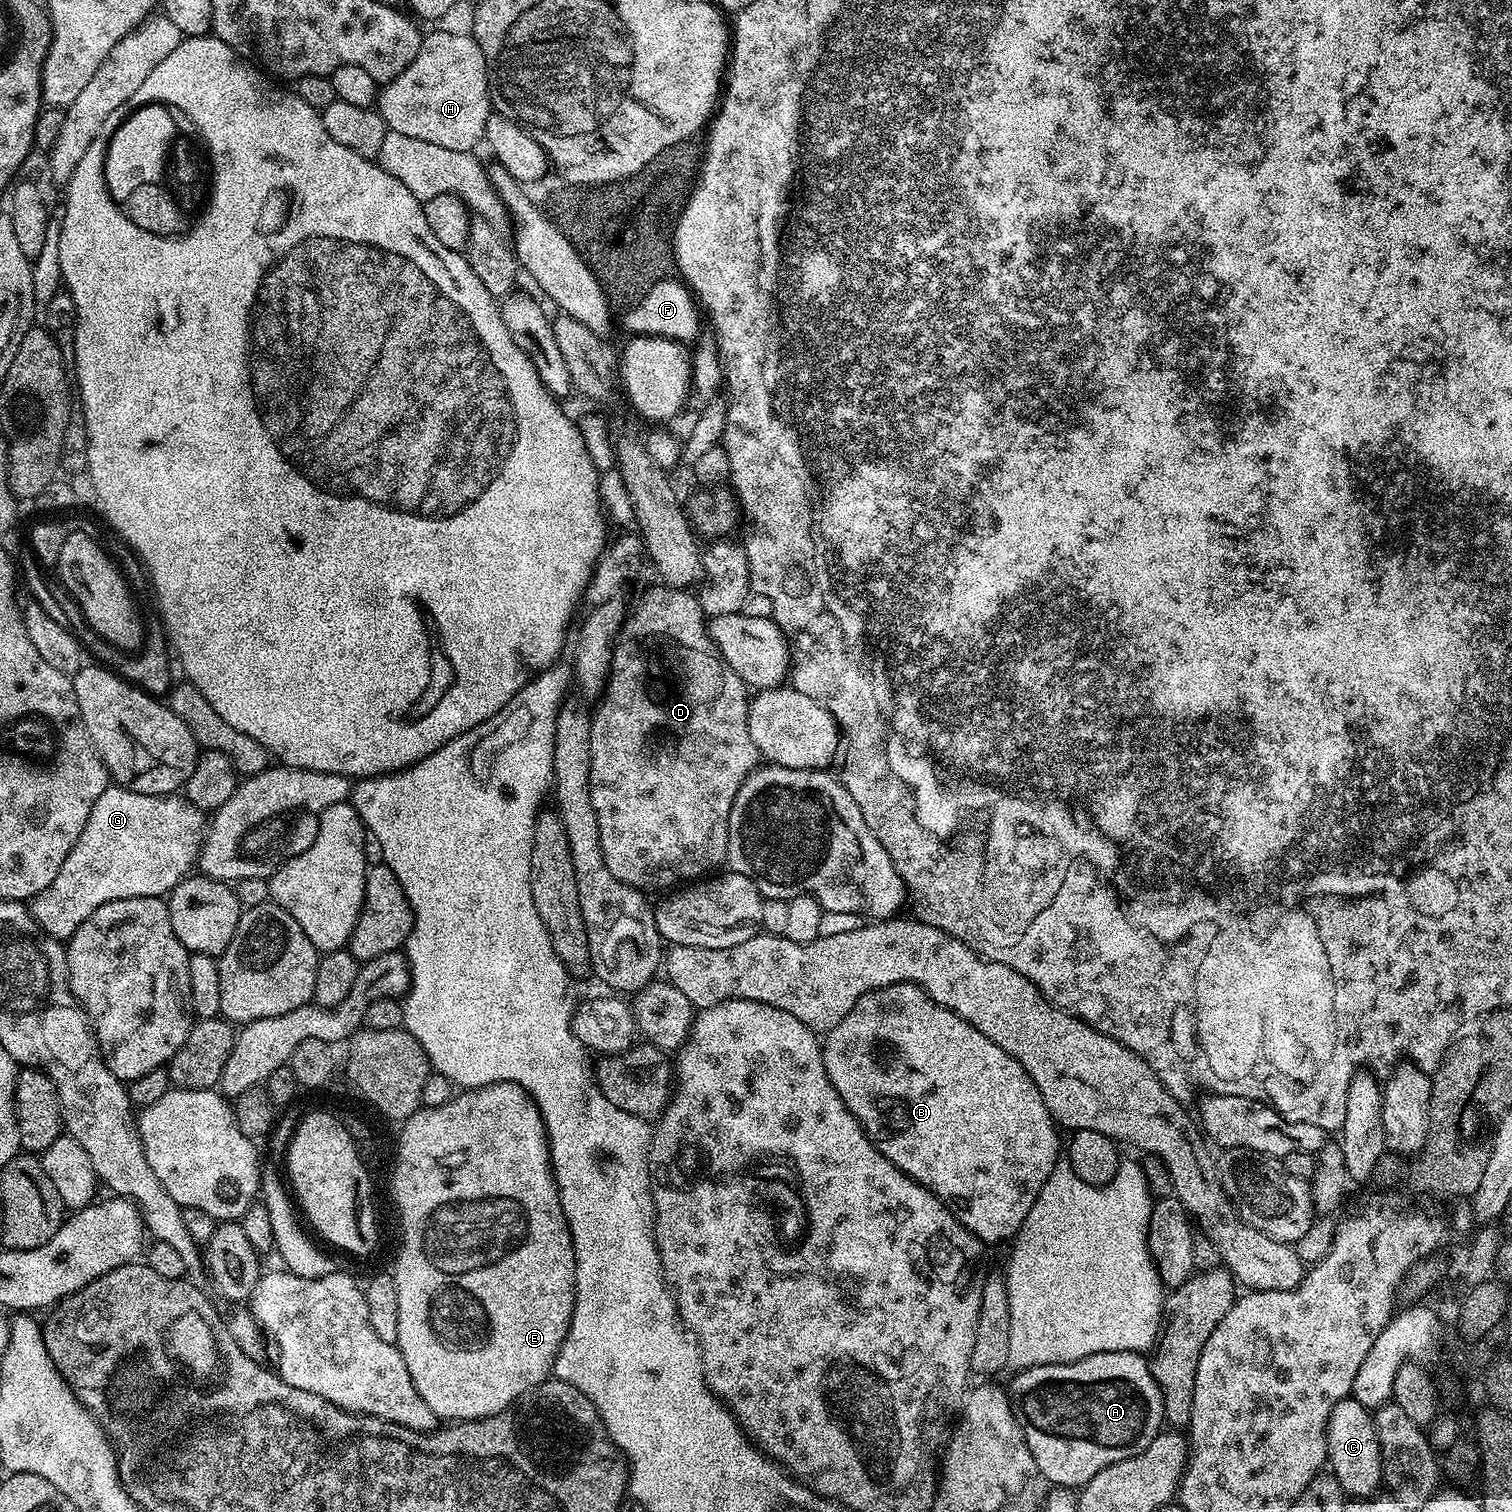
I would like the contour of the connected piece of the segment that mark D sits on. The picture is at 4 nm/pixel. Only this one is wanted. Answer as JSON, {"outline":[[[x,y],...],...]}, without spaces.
{"outline":[[[661,587],[661,592],[648,592],[636,604],[636,609],[627,613],[623,624],[619,625],[612,646],[612,662],[602,695],[599,697],[596,712],[592,716],[590,730],[590,798],[594,802],[594,814],[598,818],[598,831],[601,834],[602,854],[614,878],[638,888],[645,894],[653,894],[659,888],[672,890],[685,882],[696,882],[715,873],[719,864],[728,859],[728,823],[730,810],[738,790],[746,782],[751,772],[761,763],[760,751],[750,738],[748,725],[749,689],[730,670],[730,666],[720,656],[718,646],[708,633],[708,620],[699,599],[691,591]]]}

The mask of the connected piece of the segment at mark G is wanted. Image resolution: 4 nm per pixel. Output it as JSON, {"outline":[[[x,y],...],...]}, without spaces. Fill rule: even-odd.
{"outline":[[[110,786],[100,795],[98,802],[94,802],[94,810],[90,810],[90,818],[66,862],[62,862],[62,870],[58,870],[54,882],[32,897],[30,915],[40,925],[41,933],[64,942],[76,933],[86,918],[90,918],[90,914],[94,914],[94,910],[98,910],[98,906],[126,898],[167,897],[193,871],[200,847],[204,844],[205,831],[205,813],[179,795],[151,796]]]}

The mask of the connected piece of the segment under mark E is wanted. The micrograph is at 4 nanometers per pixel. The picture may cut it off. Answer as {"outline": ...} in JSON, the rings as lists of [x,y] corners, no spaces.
{"outline":[[[488,1084],[485,1088],[461,1091],[459,1094],[453,1095],[452,1100],[442,1106],[421,1107],[413,1116],[403,1121],[401,1128],[404,1129],[400,1132],[400,1149],[396,1152],[396,1173],[392,1176],[392,1192],[396,1195],[396,1208],[400,1211],[400,1228],[404,1231],[404,1241],[400,1244],[400,1253],[396,1256],[396,1268],[394,1267],[396,1289],[398,1290],[398,1338],[395,1345],[402,1354],[402,1362],[406,1364],[406,1370],[410,1372],[410,1378],[416,1387],[417,1394],[422,1398],[422,1402],[426,1402],[426,1406],[430,1406],[430,1410],[437,1418],[444,1422],[483,1420],[486,1416],[493,1416],[504,1408],[510,1407],[525,1392],[532,1391],[537,1384],[542,1384],[549,1379],[552,1364],[556,1360],[558,1350],[572,1321],[572,1310],[576,1297],[576,1259],[574,1258],[572,1235],[568,1229],[568,1220],[560,1205],[560,1191],[557,1190],[556,1180],[552,1176],[552,1162],[548,1155],[548,1133],[544,1130],[544,1123],[532,1097],[516,1084]]]}

